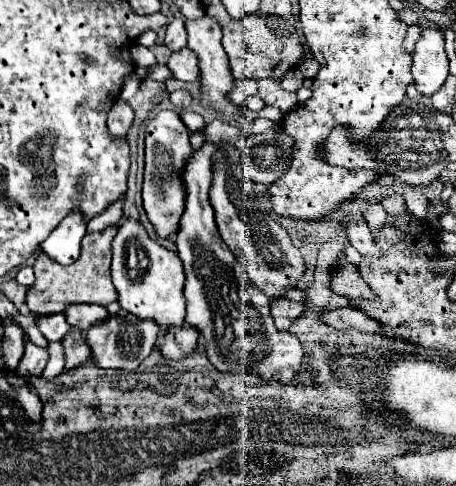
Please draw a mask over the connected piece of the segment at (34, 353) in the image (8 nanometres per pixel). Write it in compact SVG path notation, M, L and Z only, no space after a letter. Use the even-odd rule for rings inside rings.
M26 342L26 352L20 360L20 366L18 366L16 374L20 378L26 378L26 380L32 378L32 376L40 376L46 362L48 362L48 352L44 348L32 344L32 342Z

